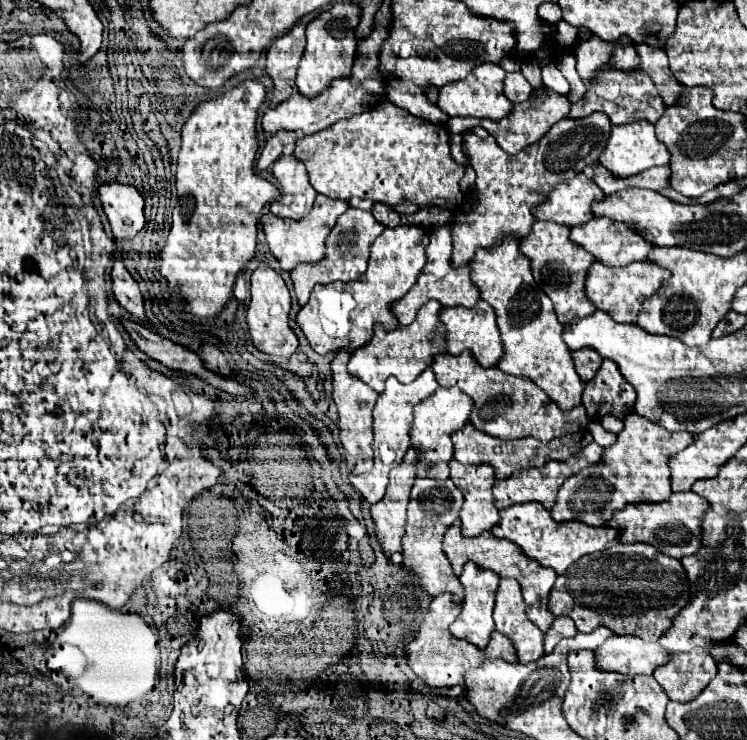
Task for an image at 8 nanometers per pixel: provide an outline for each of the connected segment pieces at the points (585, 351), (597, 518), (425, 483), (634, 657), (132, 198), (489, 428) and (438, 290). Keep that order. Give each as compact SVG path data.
M581 348L577 352L571 352L571 356L573 356L573 362L575 362L577 374L585 382L595 376L595 372L601 366L601 360L603 360L601 356L597 356L597 350L593 350L593 348Z
M631 412L623 422L625 422L625 428L623 428L623 432L617 434L617 438L619 438L617 444L605 448L601 462L583 468L579 474L575 474L563 482L563 486L559 488L559 494L557 494L557 502L551 510L551 516L555 520L579 520L579 522L589 524L589 526L605 526L605 522L609 522L617 510L625 508L625 504L661 502L661 500L669 500L675 494L671 490L669 458L673 458L679 450L687 448L693 442L693 434L689 434L689 432L667 432L663 426L639 416L637 412Z
M417 478L411 490L411 502L407 508L407 532L403 536L403 564L417 574L417 584L433 598L443 592L453 596L465 594L461 580L455 576L453 566L443 552L445 532L459 518L463 502L463 492L453 484L451 478Z
M613 636L595 652L601 668L625 674L653 674L667 660L667 652L663 654L655 646L647 646L637 636Z
M111 182L99 188L99 198L103 202L103 210L117 240L133 238L143 230L145 200L135 186Z
M469 350L457 356L439 354L433 360L431 368L441 386L457 386L461 392L473 398L475 406L471 412L471 422L477 430L489 432L491 436L499 436L503 440L533 436L541 442L549 442L569 432L585 430L591 422L591 418L585 412L585 406L579 404L571 410L563 410L549 396L545 396L545 392L539 390L539 386L533 380L523 378L523 376L505 374L497 366L483 368Z
M439 226L433 230L431 234L431 242L425 248L427 254L427 264L421 270L421 276L417 280L417 284L401 298L401 302L397 302L393 306L393 314L399 318L401 326L407 326L409 322L415 320L415 314L419 312L419 308L429 302L429 300L439 300L443 306L475 306L477 300L481 298L479 288L473 284L471 280L471 266L463 264L459 268L453 268L451 264L451 250L453 250L453 236L451 236L451 228L449 226Z

